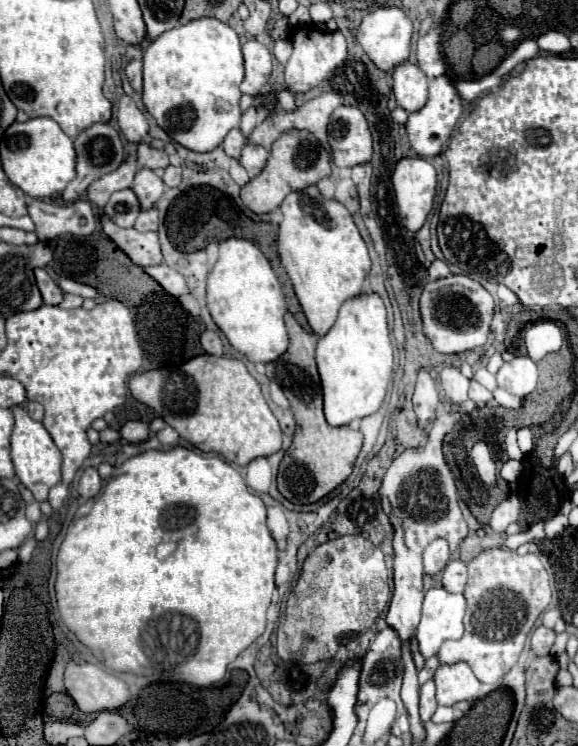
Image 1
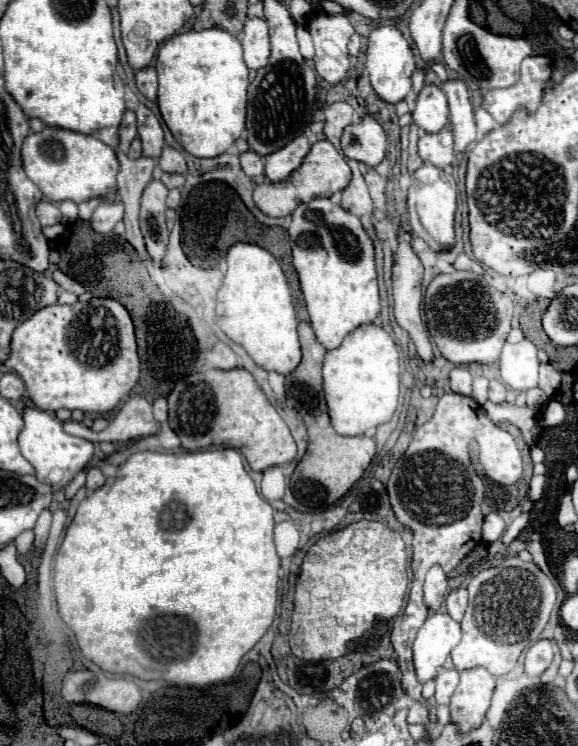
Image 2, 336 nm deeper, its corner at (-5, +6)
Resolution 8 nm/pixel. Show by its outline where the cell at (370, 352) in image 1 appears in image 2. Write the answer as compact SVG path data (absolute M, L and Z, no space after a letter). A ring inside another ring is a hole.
M362 324L360 328L352 330L340 348L328 350L324 358L322 368L323 392L326 396L326 405L332 426L342 436L360 436L368 428L374 428L378 424L384 424L392 418L396 404L398 404L398 392L400 392L400 354L392 340L392 336L380 326L380 324Z

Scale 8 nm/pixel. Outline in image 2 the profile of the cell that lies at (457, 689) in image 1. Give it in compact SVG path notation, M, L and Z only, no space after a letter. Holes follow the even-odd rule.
M486 668L460 672L460 684L450 700L450 716L462 730L476 728L490 706L496 678Z

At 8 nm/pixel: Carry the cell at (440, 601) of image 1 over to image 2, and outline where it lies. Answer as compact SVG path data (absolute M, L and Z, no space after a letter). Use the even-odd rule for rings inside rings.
M432 612L418 630L414 640L414 666L420 682L438 674L450 650L460 642L460 622L452 620L446 612Z

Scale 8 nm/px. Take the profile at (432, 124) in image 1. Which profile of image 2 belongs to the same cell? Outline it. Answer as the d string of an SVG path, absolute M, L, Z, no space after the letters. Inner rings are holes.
M450 126L442 128L436 134L428 134L428 132L422 134L418 140L418 154L424 162L430 162L438 168L448 168L454 160Z

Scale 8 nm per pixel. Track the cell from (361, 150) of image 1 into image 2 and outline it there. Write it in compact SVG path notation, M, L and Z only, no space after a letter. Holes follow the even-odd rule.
M364 116L358 124L344 128L340 144L346 158L368 166L378 166L386 154L386 134L372 116Z

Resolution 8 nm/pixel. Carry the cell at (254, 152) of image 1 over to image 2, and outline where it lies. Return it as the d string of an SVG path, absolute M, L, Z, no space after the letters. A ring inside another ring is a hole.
M296 136L296 140L292 140L284 148L268 154L264 158L268 180L270 182L286 180L302 164L302 158L306 156L308 150L310 150L310 142L306 140L306 136Z

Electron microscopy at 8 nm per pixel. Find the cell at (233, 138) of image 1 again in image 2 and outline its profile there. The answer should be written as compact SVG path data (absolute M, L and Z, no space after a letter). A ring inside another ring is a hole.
M252 150L240 154L240 164L242 164L244 172L246 172L250 178L264 174L264 158L262 158L260 154L252 152Z

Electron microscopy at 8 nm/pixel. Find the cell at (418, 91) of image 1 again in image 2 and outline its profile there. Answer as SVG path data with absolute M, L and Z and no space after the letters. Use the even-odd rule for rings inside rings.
M426 84L420 90L412 118L426 132L438 132L448 124L448 104L440 86Z

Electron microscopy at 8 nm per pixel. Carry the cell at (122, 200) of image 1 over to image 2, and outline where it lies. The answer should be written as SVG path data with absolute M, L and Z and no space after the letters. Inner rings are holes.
M116 196L114 200L106 200L102 202L94 214L92 214L92 228L100 234L108 234L114 230L116 222L120 222L124 218L124 206L122 200Z

